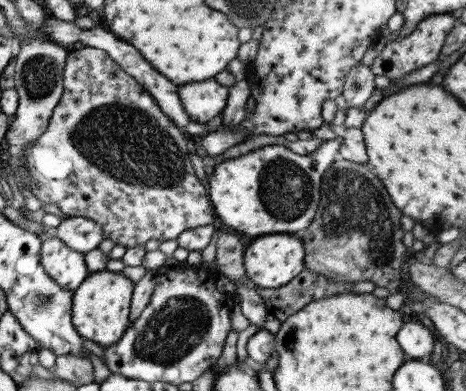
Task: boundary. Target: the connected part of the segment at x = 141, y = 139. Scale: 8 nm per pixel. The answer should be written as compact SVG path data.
M85 45L79 50L73 49L68 53L61 78L63 91L57 105L52 109L52 114L49 116L47 129L35 139L35 143L26 145L22 153L28 177L32 179L30 192L41 203L53 203L63 215L95 221L102 229L103 239L110 239L114 245L122 245L126 248L135 245L143 246L145 241L149 241L149 239L156 239L159 242L176 239L182 231L189 228L201 227L207 224L218 225L217 217L214 215L211 202L206 193L205 182L197 180L195 174L193 174L193 168L191 162L189 162L191 154L187 150L187 138L160 110L160 107L155 105L155 101L151 99L148 91L145 91L135 79L123 72L119 65L105 54L105 51Z

